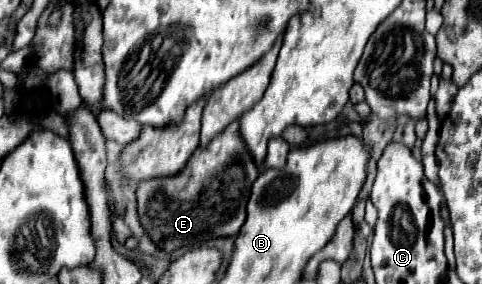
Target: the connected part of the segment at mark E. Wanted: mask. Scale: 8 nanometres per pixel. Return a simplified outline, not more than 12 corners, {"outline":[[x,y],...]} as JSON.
{"outline":[[237,122],[137,188],[171,254],[231,238],[259,170]]}

